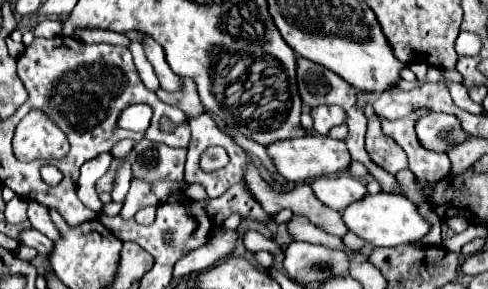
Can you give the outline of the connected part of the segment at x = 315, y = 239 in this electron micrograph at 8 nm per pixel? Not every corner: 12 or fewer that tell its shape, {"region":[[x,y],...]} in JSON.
{"region":[[293,217],[287,225],[293,239],[325,243],[345,249],[335,235],[319,231],[305,217]]}

